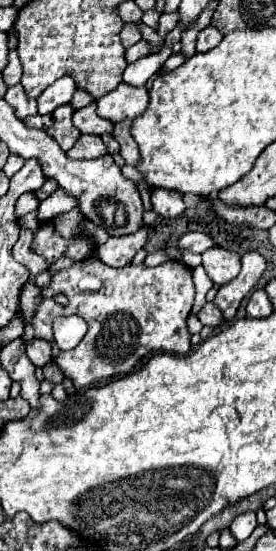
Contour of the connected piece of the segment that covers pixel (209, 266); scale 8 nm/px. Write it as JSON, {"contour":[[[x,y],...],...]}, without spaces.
{"contour":[[[214,247],[202,253],[202,265],[208,277],[216,287],[232,281],[240,269],[240,255],[234,251],[226,251],[222,247]]]}

